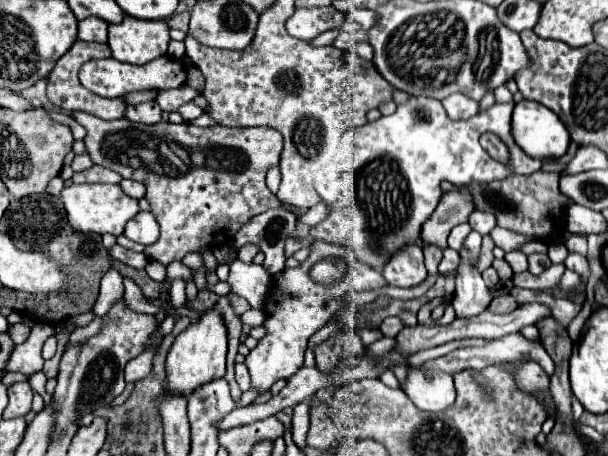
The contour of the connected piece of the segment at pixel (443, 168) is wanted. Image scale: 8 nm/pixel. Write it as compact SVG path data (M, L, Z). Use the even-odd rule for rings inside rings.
M409 97L407 103L399 105L393 115L379 117L377 121L369 122L363 127L349 127L343 131L339 143L329 149L321 149L313 159L313 187L309 187L309 197L305 201L297 201L297 205L311 208L319 202L329 207L327 217L311 227L311 237L315 241L335 243L349 247L357 259L369 263L369 267L381 267L407 243L417 243L421 239L421 225L431 217L439 199L441 199L441 181L451 181L455 187L465 187L469 183L489 183L501 181L509 175L531 175L541 169L539 159L531 159L525 155L511 137L511 103L495 103L491 109L467 119L467 121L451 121L445 115L441 101L431 97ZM483 133L495 133L509 149L511 157L507 163L495 161L489 153L479 145L479 137Z

